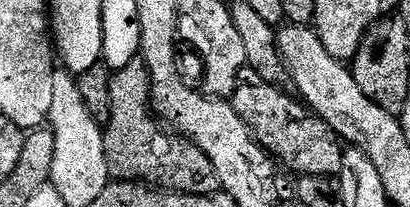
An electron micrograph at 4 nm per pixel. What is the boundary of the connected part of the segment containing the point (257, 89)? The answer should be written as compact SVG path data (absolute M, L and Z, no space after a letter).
M246 67L239 74L239 83L229 97L229 103L235 107L237 114L241 114L245 126L249 126L255 136L255 141L275 157L288 173L338 177L345 151L339 137L302 99L296 98L290 91L282 92L283 90L280 85L265 82L265 78Z

